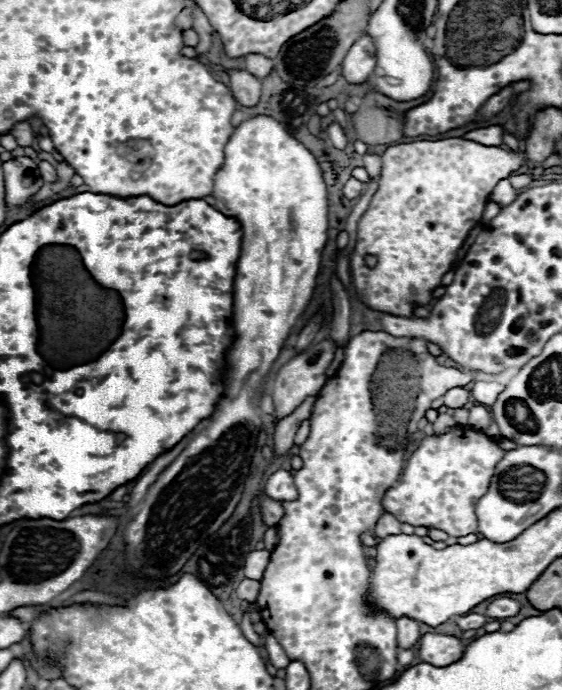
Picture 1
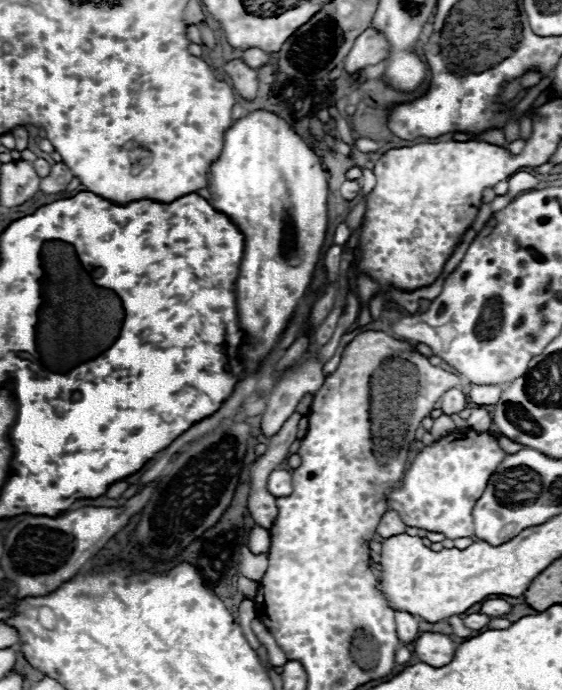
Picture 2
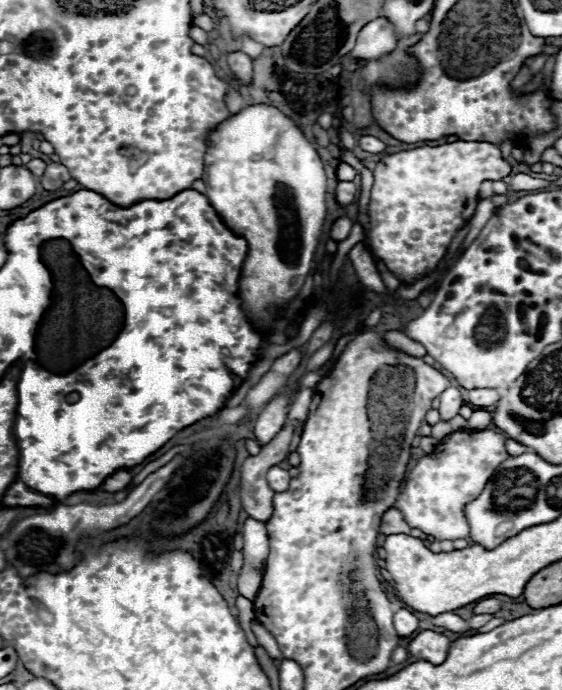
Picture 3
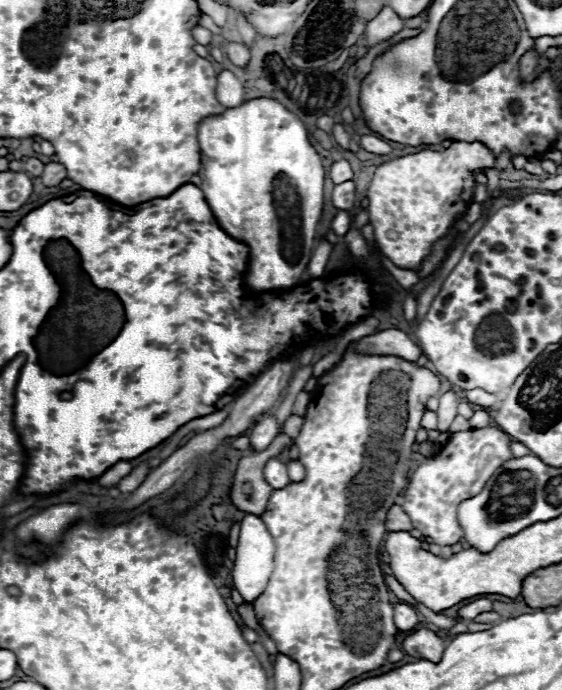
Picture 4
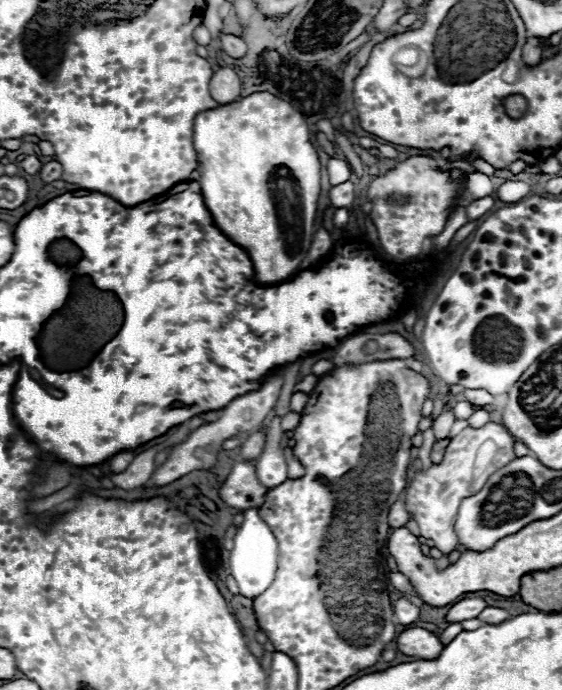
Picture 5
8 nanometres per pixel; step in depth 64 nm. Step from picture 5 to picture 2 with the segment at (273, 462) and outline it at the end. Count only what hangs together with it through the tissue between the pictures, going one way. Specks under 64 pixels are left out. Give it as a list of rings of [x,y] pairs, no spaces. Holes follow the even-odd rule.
[[[272,470],[268,476],[268,490],[276,498],[290,496],[292,494],[292,474],[288,470]]]

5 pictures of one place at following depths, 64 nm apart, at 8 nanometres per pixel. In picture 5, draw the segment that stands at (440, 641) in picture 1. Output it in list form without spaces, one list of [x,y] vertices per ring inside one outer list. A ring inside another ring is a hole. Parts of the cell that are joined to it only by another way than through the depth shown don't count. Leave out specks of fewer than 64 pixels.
[[[406,628],[398,640],[398,650],[406,656],[418,656],[418,658],[426,658],[426,660],[434,660],[438,658],[438,654],[442,652],[444,644],[440,642],[438,636],[434,636],[432,632],[424,630],[424,628]]]

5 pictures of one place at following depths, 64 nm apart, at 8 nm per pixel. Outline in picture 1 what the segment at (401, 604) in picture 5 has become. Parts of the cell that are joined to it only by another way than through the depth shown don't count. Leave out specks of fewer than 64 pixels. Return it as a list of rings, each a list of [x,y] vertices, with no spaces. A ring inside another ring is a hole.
[[[406,616],[396,618],[396,630],[398,630],[398,646],[400,648],[414,648],[422,638],[418,622],[412,618],[406,618]]]

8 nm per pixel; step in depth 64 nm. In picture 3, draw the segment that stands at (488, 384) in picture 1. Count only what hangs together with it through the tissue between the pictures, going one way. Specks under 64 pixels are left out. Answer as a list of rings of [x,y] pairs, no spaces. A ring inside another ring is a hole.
[[[474,388],[474,390],[468,390],[468,402],[474,404],[474,406],[486,408],[486,406],[494,406],[498,400],[500,400],[500,394],[494,388]]]

